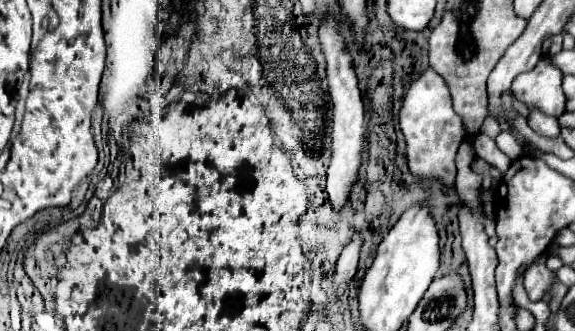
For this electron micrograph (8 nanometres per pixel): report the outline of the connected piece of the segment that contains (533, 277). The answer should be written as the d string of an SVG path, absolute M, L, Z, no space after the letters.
M533 263L531 267L525 269L523 273L523 283L525 283L525 289L529 291L531 299L537 301L543 297L545 289L551 285L551 281L555 279L555 273L547 269L545 263Z

